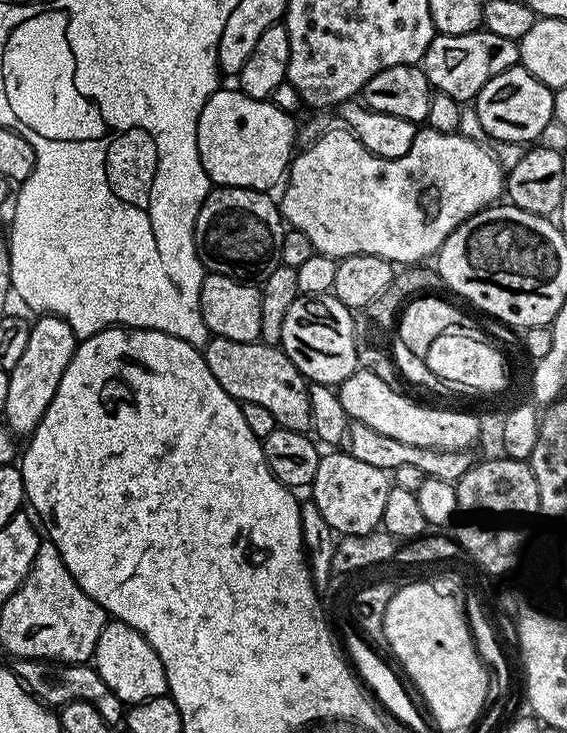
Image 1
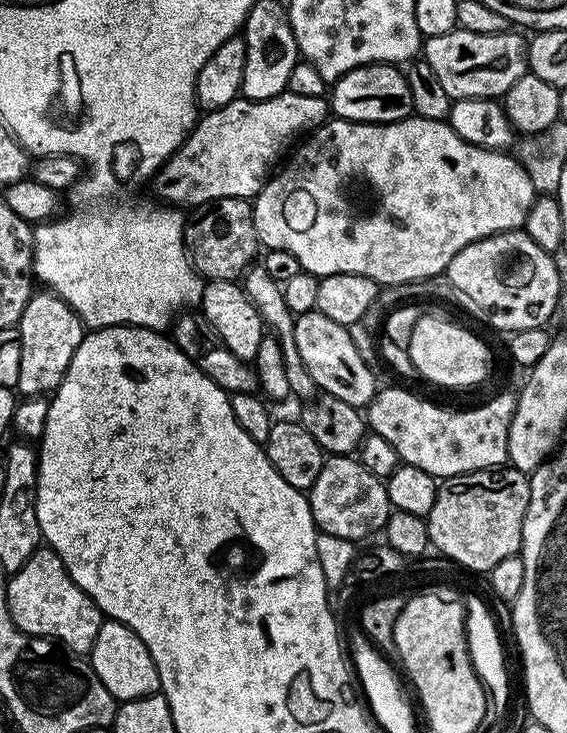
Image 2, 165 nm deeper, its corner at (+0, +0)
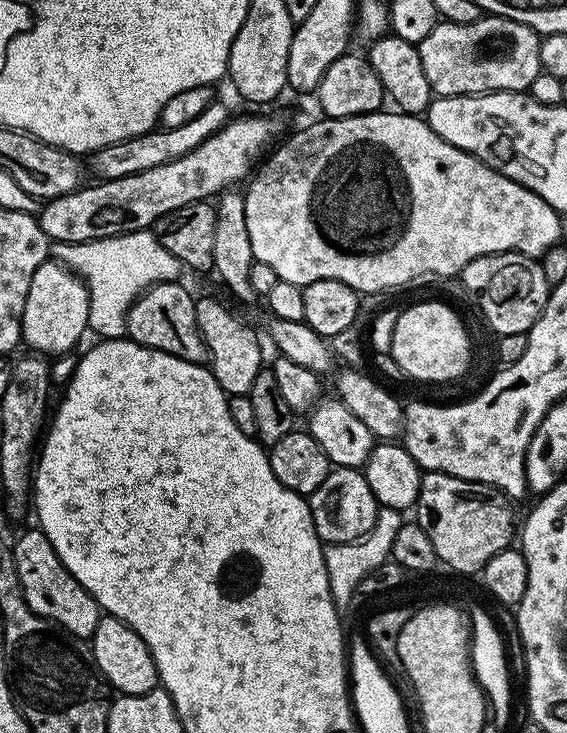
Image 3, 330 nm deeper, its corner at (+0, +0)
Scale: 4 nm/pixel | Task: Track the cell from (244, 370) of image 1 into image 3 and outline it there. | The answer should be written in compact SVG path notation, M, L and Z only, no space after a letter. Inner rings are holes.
M180 282L147 288L128 311L127 339L147 348L174 354L186 362L204 364L209 359L208 347L196 325L196 301L197 297L191 296Z

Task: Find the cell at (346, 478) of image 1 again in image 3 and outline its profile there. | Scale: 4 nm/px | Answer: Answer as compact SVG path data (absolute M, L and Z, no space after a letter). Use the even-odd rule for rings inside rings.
M333 467L326 474L326 482L322 482L322 486L318 486L318 490L311 492L306 499L314 518L314 530L324 544L353 544L355 540L361 540L376 525L382 507L374 498L374 490L370 490L370 482L366 482L363 471L358 468Z

